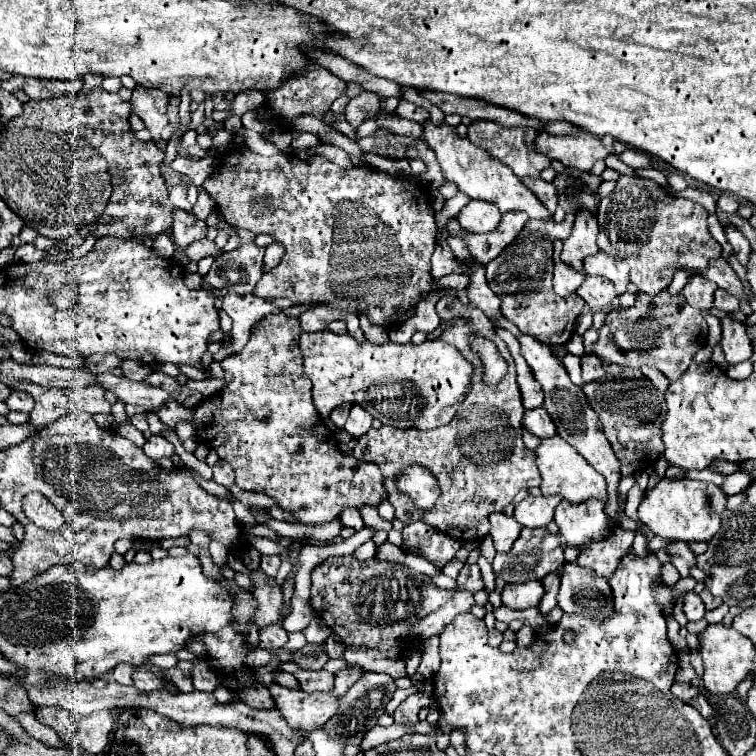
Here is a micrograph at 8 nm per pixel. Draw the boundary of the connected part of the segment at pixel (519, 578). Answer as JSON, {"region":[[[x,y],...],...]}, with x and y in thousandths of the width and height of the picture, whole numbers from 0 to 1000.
{"region":[[[692,698],[676,730],[655,735],[652,754],[655,762],[665,765],[668,770],[697,770],[697,767],[718,767],[726,757],[734,757],[745,746],[747,738],[745,738],[742,717],[734,706],[729,706],[724,698]]]}

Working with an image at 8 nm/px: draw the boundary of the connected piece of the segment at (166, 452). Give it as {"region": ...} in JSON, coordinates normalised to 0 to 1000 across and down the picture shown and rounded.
{"region":[[[200,577],[200,579],[192,585],[189,598],[192,598],[205,614],[210,614],[216,606],[226,606],[226,603],[231,601],[229,587],[221,585],[216,577]]]}

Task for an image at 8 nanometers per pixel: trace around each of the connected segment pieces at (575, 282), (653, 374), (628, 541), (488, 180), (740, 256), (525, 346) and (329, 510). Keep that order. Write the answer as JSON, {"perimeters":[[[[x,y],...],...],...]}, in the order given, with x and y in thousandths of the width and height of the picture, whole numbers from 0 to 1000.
{"perimeters":[[[[737,317],[737,320],[734,320],[734,336],[731,336],[731,341],[734,341],[731,381],[734,381],[737,389],[755,389],[755,386],[761,386],[761,384],[769,378],[769,373],[774,370],[774,362],[766,362],[766,360],[758,357],[753,349],[742,347],[742,341],[739,341],[742,328],[745,328],[745,320]]],[[[856,487],[856,489],[853,489],[853,497],[866,508],[866,513],[869,513],[872,519],[880,519],[880,516],[882,516],[885,503],[882,503],[872,489],[866,489],[866,487]]],[[[819,696],[808,712],[800,712],[798,717],[787,717],[779,725],[771,725],[763,746],[787,754],[792,762],[806,765],[816,754],[821,735],[832,730],[837,714],[840,706]]],[[[570,159],[560,161],[560,183],[565,193],[578,204],[578,214],[589,230],[591,238],[602,241],[604,249],[628,265],[652,267],[660,272],[663,283],[668,280],[697,280],[705,290],[724,290],[730,284],[722,274],[713,267],[713,262],[692,246],[692,241],[668,220],[665,214],[655,212],[647,201],[628,193],[620,183],[610,183],[599,167],[594,164],[573,164]]],[[[959,294],[959,296],[956,296],[956,304],[959,304],[959,310],[962,310],[962,320],[970,325],[970,336],[972,336],[975,344],[985,352],[985,347],[988,347],[988,341],[991,341],[991,336],[993,336],[993,325],[991,325],[988,315],[985,315],[967,294]]],[[[687,442],[684,444],[687,455],[689,455],[689,468],[697,479],[697,484],[702,487],[708,503],[716,508],[718,519],[721,519],[721,540],[726,542],[734,563],[737,563],[737,574],[742,579],[747,579],[803,638],[803,667],[800,667],[800,680],[806,680],[806,693],[811,696],[811,701],[819,696],[819,685],[824,680],[824,669],[827,664],[819,661],[819,638],[821,638],[821,611],[816,608],[806,582],[798,574],[798,563],[792,558],[792,550],[787,548],[787,542],[779,537],[771,516],[766,511],[761,511],[753,503],[753,495],[745,484],[742,476],[731,474],[731,463],[729,458],[716,455],[713,450],[708,450],[700,442]]],[[[377,415],[353,418],[335,437],[332,450],[327,452],[321,466],[316,471],[303,471],[292,479],[292,484],[308,495],[308,503],[303,505],[298,519],[287,521],[287,526],[271,526],[261,540],[245,540],[234,529],[221,529],[218,537],[208,542],[208,550],[224,566],[231,566],[239,556],[253,558],[258,563],[261,582],[269,587],[274,585],[274,590],[282,593],[295,611],[306,614],[311,624],[311,640],[316,646],[348,651],[364,659],[364,664],[374,675],[385,675],[398,693],[430,693],[448,688],[456,672],[499,672],[507,661],[512,661],[512,651],[507,646],[509,632],[501,616],[451,598],[448,590],[440,585],[446,582],[446,577],[430,566],[425,550],[419,548],[411,529],[411,505],[401,492],[396,444],[396,421]]]]}

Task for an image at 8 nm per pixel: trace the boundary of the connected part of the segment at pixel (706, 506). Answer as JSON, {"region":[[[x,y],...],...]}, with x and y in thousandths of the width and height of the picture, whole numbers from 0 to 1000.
{"region":[[[874,632],[858,646],[845,667],[845,688],[869,709],[906,714],[906,717],[938,717],[938,712],[954,696],[954,675],[959,675],[959,651],[935,638],[911,632]]]}

